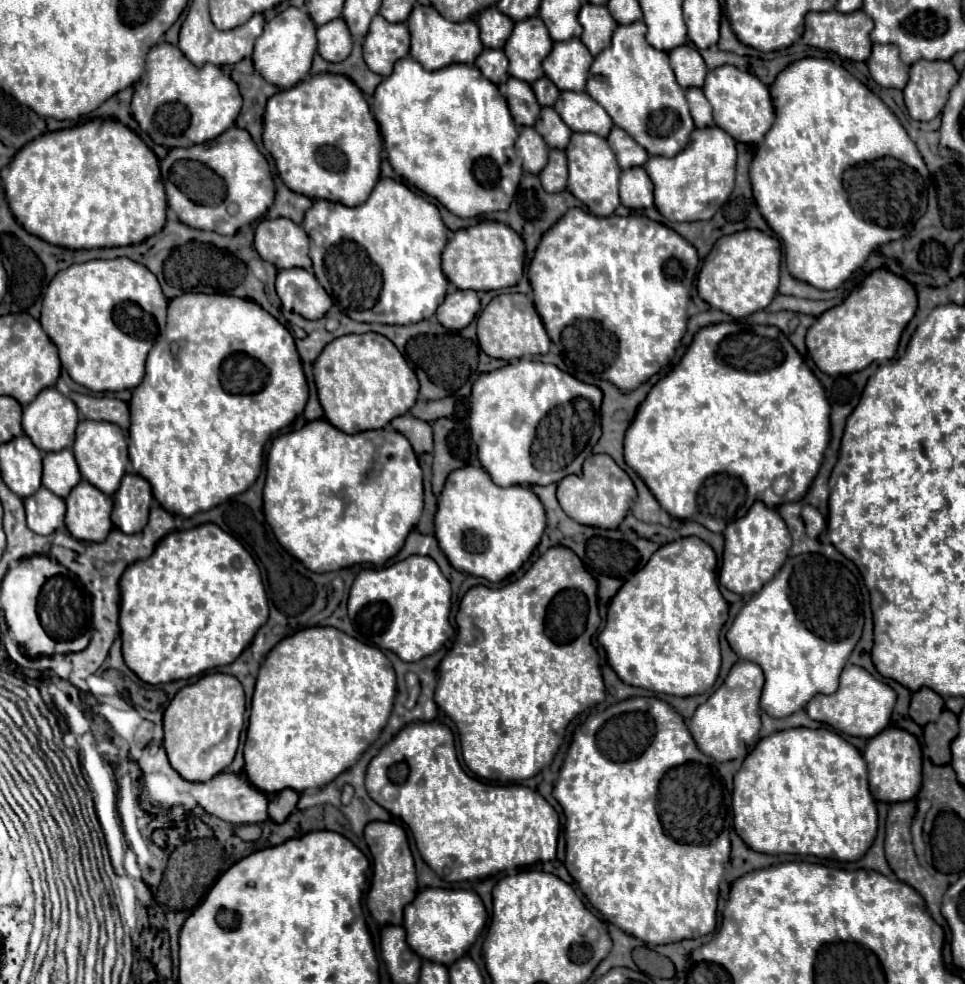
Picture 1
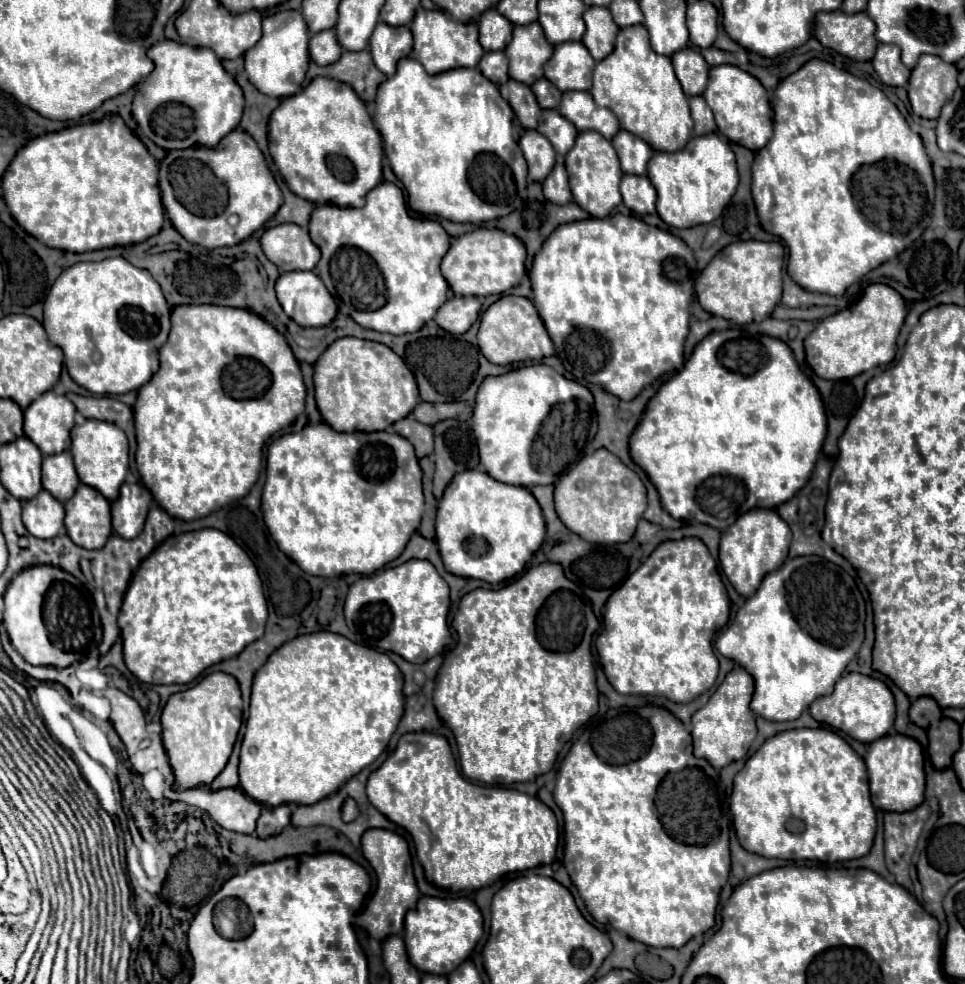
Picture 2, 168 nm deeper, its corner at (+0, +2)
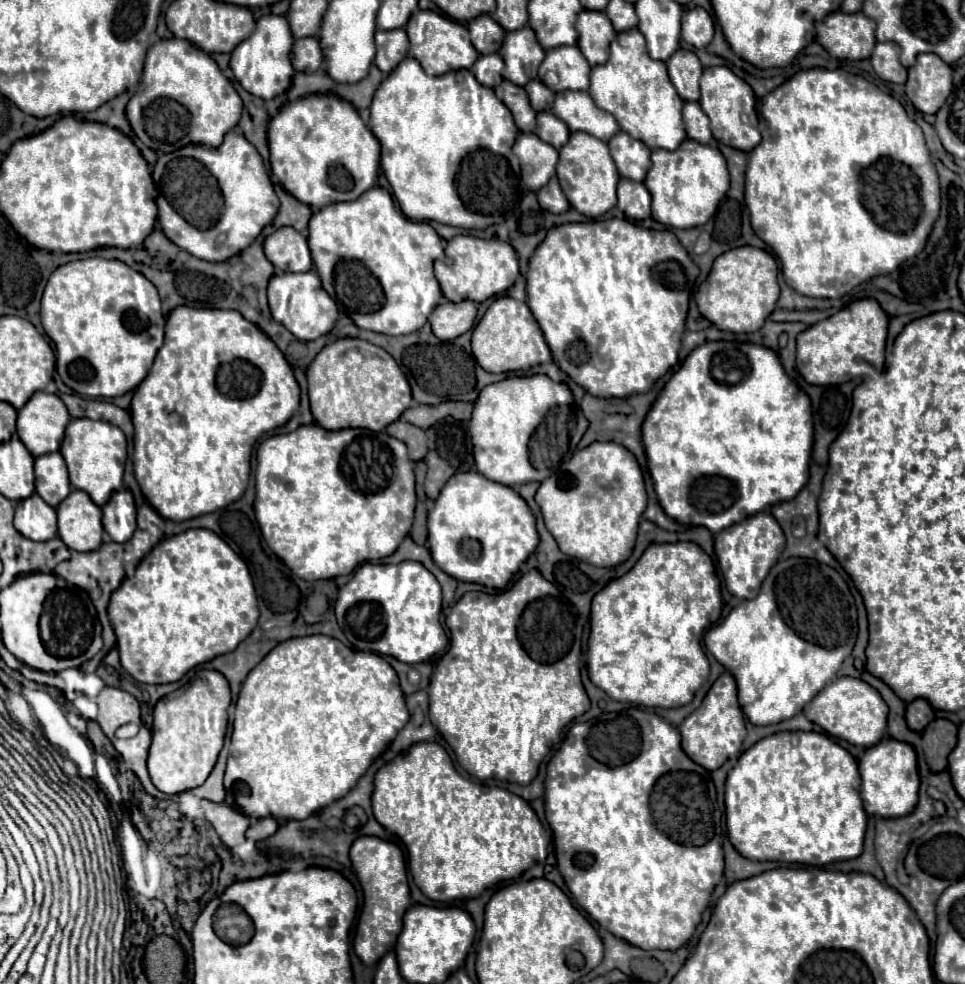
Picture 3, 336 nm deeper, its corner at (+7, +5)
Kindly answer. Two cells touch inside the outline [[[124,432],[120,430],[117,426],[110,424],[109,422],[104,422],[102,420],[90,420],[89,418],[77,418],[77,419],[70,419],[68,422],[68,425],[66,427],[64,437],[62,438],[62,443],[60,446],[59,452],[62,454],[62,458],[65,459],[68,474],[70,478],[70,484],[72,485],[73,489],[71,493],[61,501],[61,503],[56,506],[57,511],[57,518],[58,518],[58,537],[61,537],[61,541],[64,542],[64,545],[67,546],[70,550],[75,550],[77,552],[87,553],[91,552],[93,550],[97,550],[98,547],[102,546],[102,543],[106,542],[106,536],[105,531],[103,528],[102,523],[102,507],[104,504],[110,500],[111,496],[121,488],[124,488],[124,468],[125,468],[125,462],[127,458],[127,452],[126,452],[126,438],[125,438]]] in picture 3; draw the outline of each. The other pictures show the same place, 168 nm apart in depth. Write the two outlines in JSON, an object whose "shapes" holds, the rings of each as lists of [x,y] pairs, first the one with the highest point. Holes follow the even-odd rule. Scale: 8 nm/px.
{"shapes":[[[[89,418],[70,419],[59,452],[65,459],[70,484],[85,491],[97,506],[103,507],[111,496],[124,488],[124,468],[127,458],[126,438],[117,426],[102,420]]],[[[83,490],[71,493],[56,506],[58,537],[70,550],[87,553],[106,542],[102,507]]]]}

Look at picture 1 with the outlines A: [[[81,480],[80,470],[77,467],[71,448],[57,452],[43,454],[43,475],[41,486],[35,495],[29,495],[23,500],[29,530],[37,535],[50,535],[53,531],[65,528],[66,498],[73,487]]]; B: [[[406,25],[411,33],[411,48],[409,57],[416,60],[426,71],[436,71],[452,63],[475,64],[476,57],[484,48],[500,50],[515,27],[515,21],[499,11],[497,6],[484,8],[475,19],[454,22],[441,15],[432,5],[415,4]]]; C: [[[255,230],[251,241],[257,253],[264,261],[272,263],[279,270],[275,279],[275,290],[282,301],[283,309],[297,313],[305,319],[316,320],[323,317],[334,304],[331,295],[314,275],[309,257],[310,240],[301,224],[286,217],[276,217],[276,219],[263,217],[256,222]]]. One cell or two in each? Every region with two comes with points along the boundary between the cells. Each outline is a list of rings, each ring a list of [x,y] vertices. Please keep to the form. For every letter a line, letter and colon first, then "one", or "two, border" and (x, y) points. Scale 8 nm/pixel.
A: two, border (41, 486), (45, 486), (63, 498)
B: two, border (475, 18), (480, 42), (485, 47)
C: two, border (311, 269), (293, 266), (279, 270)

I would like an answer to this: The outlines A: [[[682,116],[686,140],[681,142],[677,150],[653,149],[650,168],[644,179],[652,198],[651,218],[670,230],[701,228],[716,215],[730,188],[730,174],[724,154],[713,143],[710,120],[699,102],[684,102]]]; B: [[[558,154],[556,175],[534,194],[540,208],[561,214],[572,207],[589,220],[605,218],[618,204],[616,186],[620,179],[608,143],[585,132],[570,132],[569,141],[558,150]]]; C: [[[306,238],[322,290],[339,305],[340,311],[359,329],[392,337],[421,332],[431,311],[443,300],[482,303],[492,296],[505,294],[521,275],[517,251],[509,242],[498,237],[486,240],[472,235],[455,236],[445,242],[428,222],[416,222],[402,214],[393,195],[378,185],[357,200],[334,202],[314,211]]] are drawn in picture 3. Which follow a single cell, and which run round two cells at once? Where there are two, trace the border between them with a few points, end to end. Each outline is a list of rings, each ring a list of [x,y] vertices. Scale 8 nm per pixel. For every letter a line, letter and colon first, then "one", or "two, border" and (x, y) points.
A: two, border (686, 137), (688, 136), (699, 142), (713, 143)
B: two, border (556, 175), (560, 190), (570, 206)
C: two, border (445, 242), (442, 256), (433, 263), (433, 275), (438, 282), (444, 299)

